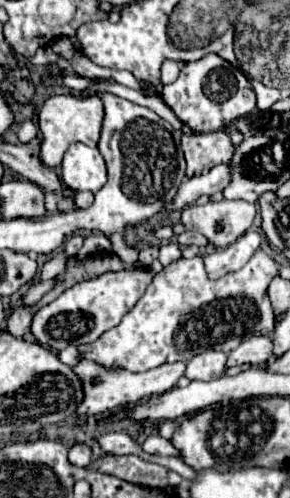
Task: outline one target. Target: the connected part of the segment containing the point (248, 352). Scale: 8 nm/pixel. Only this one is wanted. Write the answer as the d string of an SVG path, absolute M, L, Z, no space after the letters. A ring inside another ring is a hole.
M249 337L245 339L237 349L233 349L229 353L227 359L227 367L233 365L253 365L253 367L261 367L267 363L267 359L273 355L273 343L269 337Z

